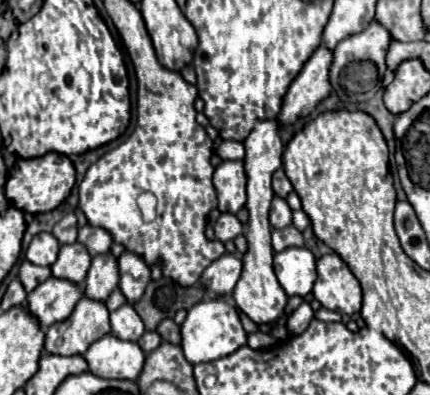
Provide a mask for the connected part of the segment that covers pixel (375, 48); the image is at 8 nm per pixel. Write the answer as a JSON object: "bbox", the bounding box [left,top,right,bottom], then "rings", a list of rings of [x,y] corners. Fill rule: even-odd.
{"bbox":[329,21,391,81],"rings":[[[373,21],[365,31],[343,39],[333,49],[333,63],[331,63],[329,79],[331,81],[337,79],[341,69],[353,61],[371,61],[377,67],[379,77],[383,77],[383,73],[387,71],[385,53],[389,47],[389,39],[391,39],[389,31],[377,21]]]}

